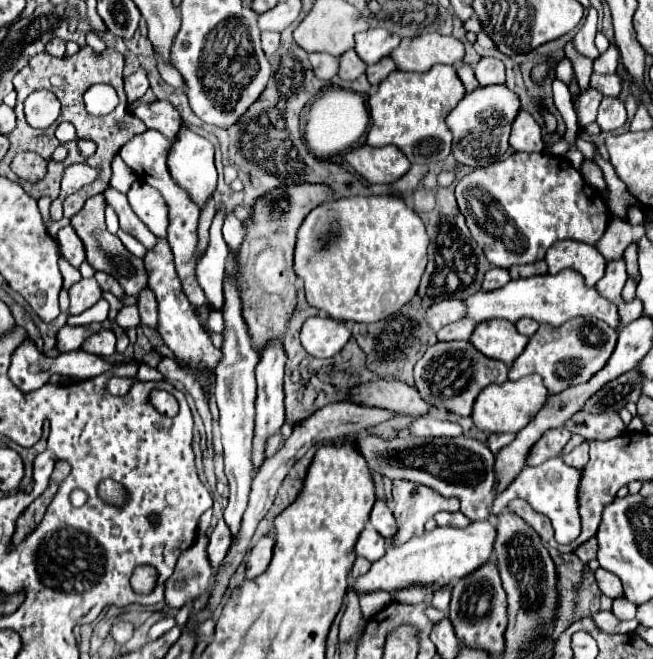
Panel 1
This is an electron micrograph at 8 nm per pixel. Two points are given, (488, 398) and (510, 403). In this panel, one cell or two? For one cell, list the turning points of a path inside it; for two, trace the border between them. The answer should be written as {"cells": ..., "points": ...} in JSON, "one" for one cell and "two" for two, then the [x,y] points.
{"cells":"one","points":[[499,398]]}

